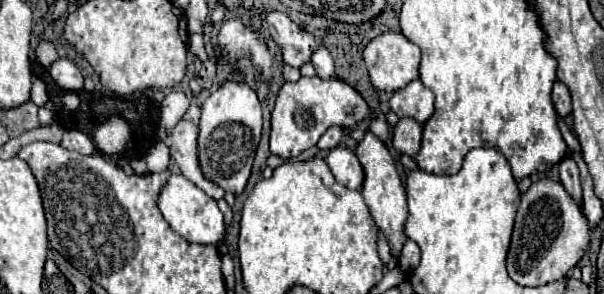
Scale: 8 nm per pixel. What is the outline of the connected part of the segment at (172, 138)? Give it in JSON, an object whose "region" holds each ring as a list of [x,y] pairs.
{"region":[[[181,120],[171,132],[159,130],[157,138],[171,148],[171,156],[187,180],[191,180],[197,188],[205,190],[211,198],[221,200],[225,194],[221,186],[213,184],[201,174],[201,166],[197,162],[197,134],[199,134],[199,128],[193,122]]]}

